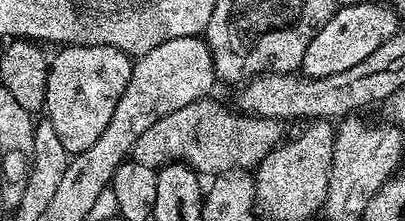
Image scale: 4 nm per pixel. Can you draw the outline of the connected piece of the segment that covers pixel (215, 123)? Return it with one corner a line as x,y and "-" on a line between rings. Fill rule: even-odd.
211,97
199,98
194,104
186,104
186,108
178,108
178,112
170,112
170,116
162,116
158,124
150,124
142,136
134,144
130,158
138,164
146,164
146,168
156,170
167,162
185,162
201,176
215,176
236,172
252,172
260,165
275,146
285,141
285,123
278,118
253,118
251,114
242,114
239,109
227,110
220,102
212,102

